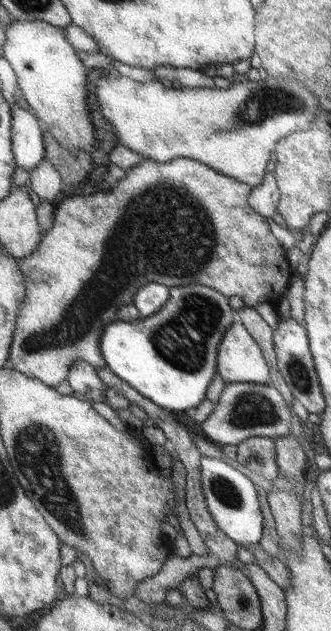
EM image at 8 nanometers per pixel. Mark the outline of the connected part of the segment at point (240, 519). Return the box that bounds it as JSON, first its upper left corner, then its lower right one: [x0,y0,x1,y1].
[199,456,263,545]

